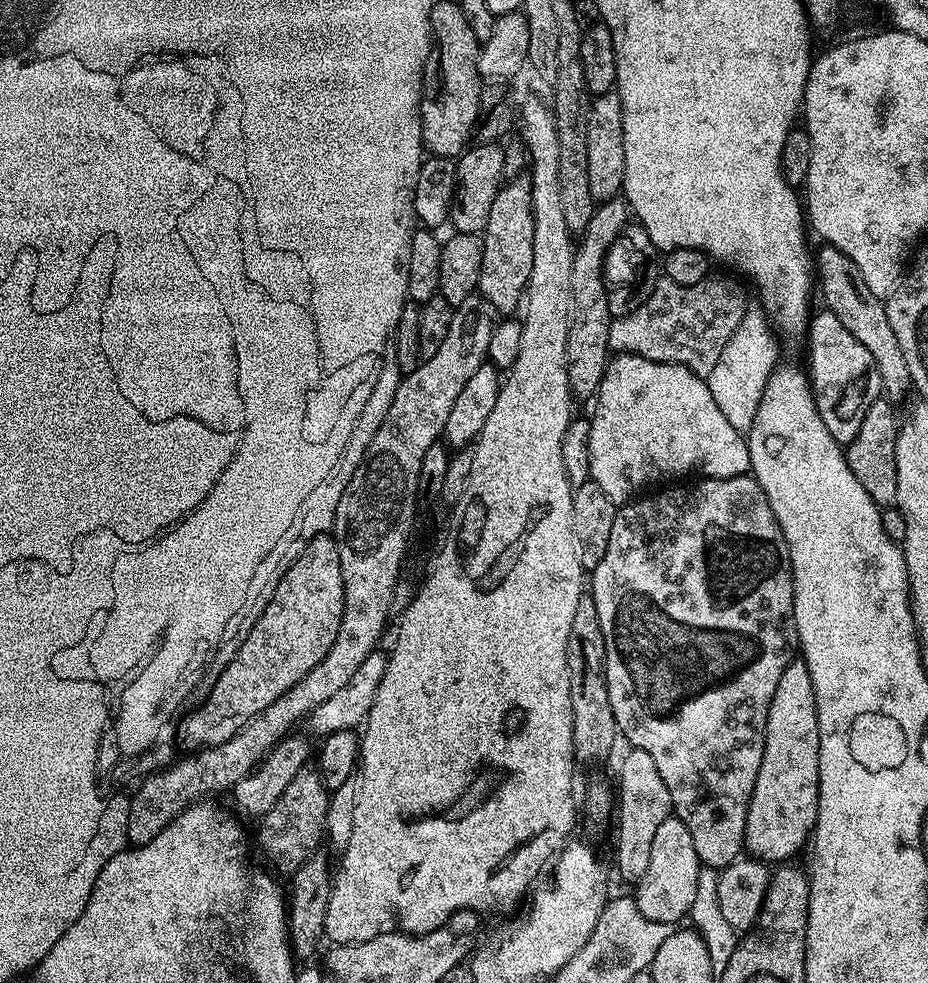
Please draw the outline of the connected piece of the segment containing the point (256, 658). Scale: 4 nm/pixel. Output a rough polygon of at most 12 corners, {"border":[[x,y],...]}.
{"border":[[338,546],[303,549],[176,730],[218,747],[334,646]]}

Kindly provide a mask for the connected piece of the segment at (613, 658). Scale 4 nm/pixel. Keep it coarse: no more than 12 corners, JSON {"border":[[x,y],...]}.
{"border":[[751,474],[617,511],[590,595],[616,731],[705,869],[745,851],[797,659]]}

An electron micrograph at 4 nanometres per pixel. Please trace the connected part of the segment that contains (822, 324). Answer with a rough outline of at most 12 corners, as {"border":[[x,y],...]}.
{"border":[[834,314],[809,319],[818,414],[854,442],[882,389],[874,357]]}

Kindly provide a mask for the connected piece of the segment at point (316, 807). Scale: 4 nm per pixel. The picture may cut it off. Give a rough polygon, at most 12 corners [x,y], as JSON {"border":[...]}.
{"border":[[305,766],[264,814],[260,848],[285,874],[321,847],[330,792]]}

